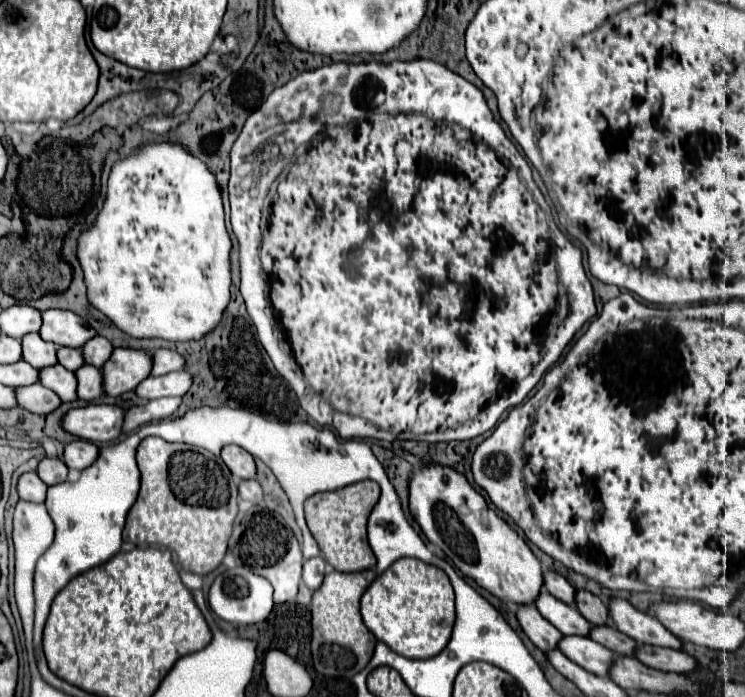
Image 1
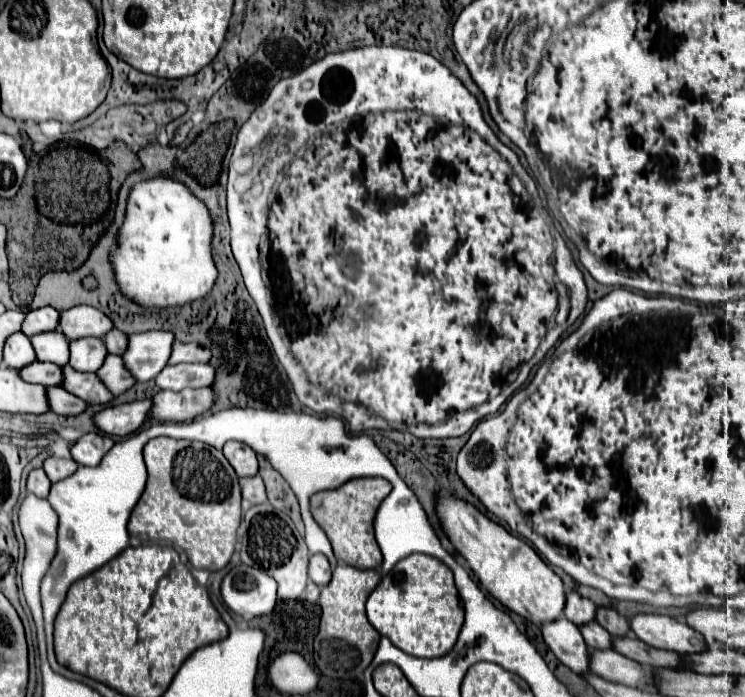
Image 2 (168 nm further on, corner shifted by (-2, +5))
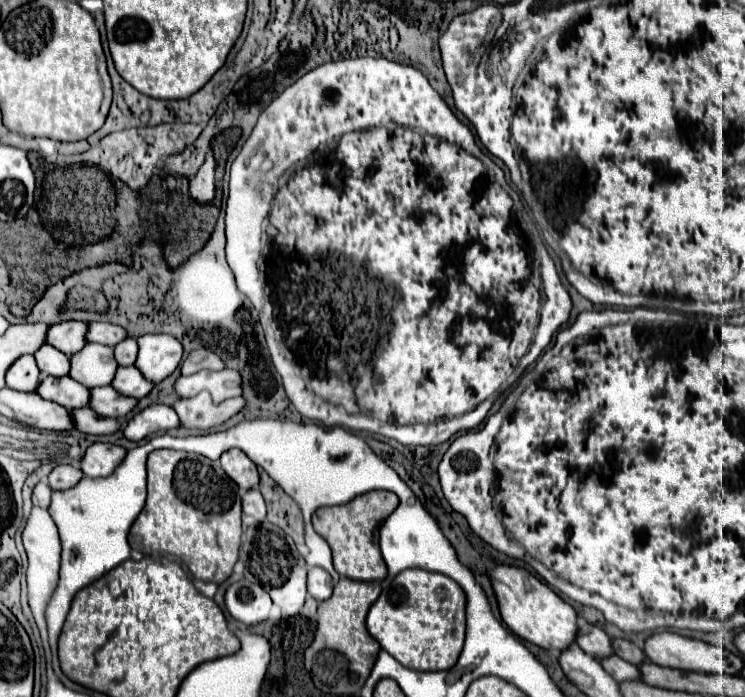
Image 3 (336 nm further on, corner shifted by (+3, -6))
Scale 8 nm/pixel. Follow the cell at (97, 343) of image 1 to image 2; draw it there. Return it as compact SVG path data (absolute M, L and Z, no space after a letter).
M112 329L108 335L104 335L104 343L106 343L106 347L108 347L108 353L122 355L124 349L128 347L128 337L126 337L126 333L122 333L120 329Z

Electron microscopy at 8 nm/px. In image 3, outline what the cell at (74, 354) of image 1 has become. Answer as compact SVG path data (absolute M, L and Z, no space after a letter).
M85 344L83 350L71 356L69 376L87 388L107 386L115 376L117 362L113 348L103 344Z

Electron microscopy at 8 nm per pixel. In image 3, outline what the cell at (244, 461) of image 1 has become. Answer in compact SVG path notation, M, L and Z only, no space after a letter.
M227 450L221 456L221 468L225 470L225 474L239 486L239 488L253 488L259 484L259 474L257 474L257 466L241 452L241 450Z

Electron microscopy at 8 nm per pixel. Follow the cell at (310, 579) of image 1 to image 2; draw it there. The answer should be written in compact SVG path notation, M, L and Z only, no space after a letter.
M320 553L314 555L314 557L310 557L310 569L308 569L308 573L310 573L310 579L316 585L320 585L320 587L328 585L330 577L332 577L332 569L330 569L328 559L324 555L320 555Z

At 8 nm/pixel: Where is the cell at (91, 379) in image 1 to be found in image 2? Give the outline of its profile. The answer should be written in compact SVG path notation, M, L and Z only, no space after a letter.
M108 355L106 363L98 371L98 377L114 395L122 395L136 383L132 373L128 373L128 369L124 369L120 355Z

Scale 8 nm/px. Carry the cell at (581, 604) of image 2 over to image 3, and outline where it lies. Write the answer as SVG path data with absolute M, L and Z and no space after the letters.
M581 622L579 624L575 642L577 642L577 646L581 650L589 652L593 658L603 658L603 656L611 656L613 654L609 636L601 628L597 628L597 626L589 624L589 622Z

